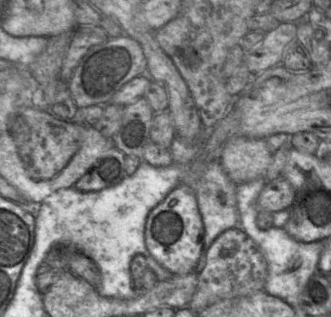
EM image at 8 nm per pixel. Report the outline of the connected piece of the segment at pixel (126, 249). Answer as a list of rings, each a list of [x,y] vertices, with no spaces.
[[[198,156],[188,164],[171,164],[167,167],[154,167],[141,160],[135,173],[116,186],[98,192],[80,192],[74,187],[61,189],[39,205],[30,205],[36,209],[36,262],[41,264],[54,245],[71,244],[98,266],[101,282],[96,289],[101,296],[132,299],[143,295],[148,290],[132,288],[130,264],[134,256],[144,256],[147,267],[155,273],[159,282],[173,276],[149,253],[145,244],[145,224],[150,211],[179,185],[187,185],[194,191],[202,217],[203,246],[194,268],[194,272],[199,274],[214,240],[224,231],[238,226],[238,209],[237,185],[227,176],[220,162],[198,163]]]

